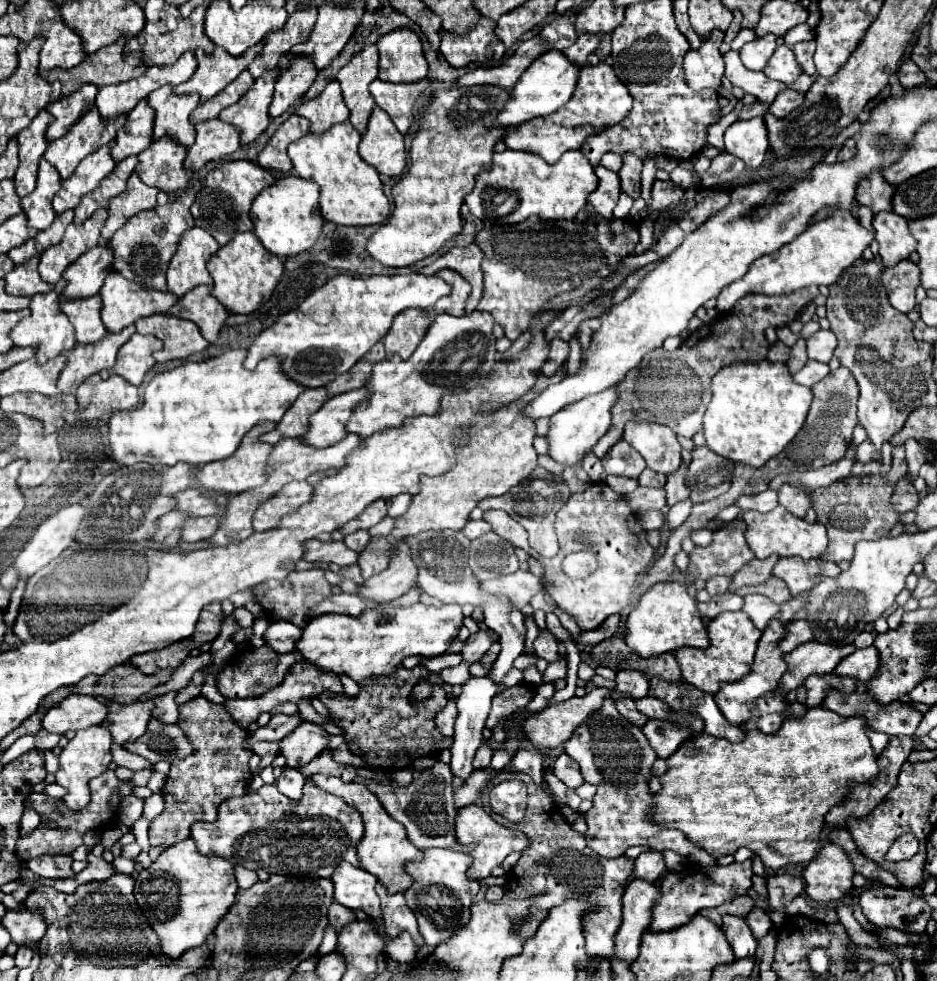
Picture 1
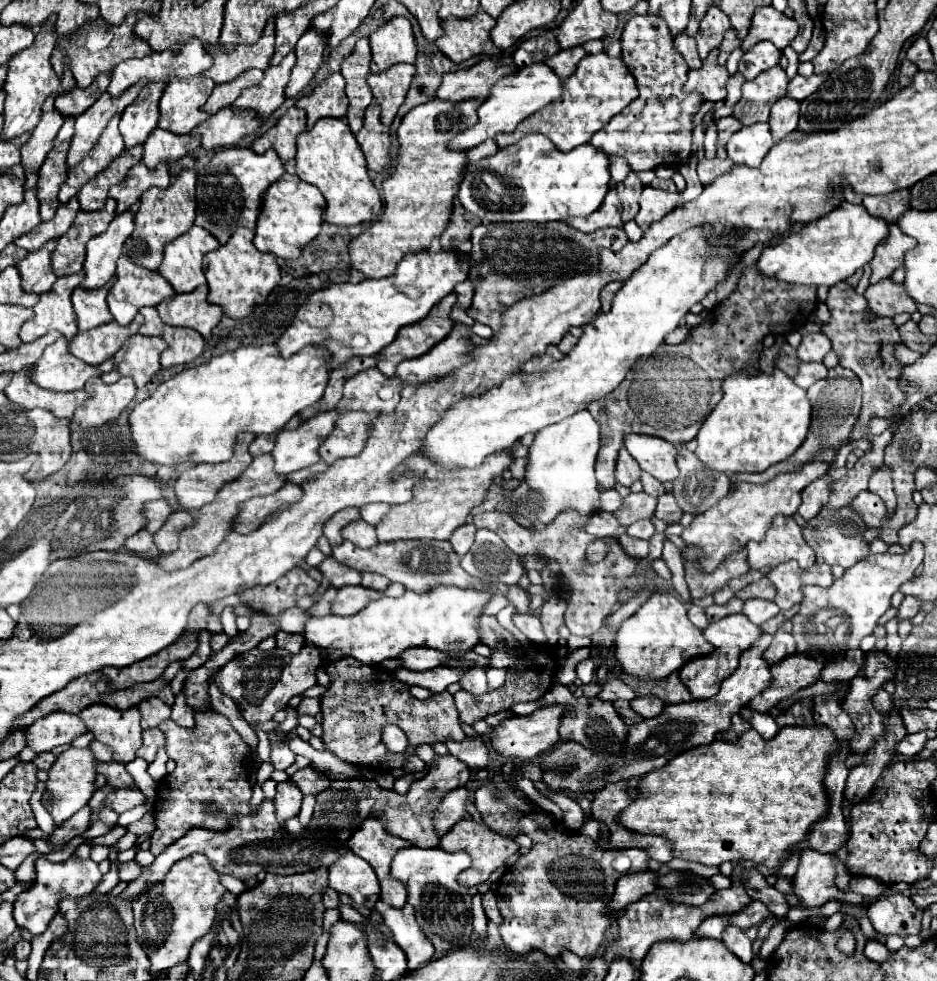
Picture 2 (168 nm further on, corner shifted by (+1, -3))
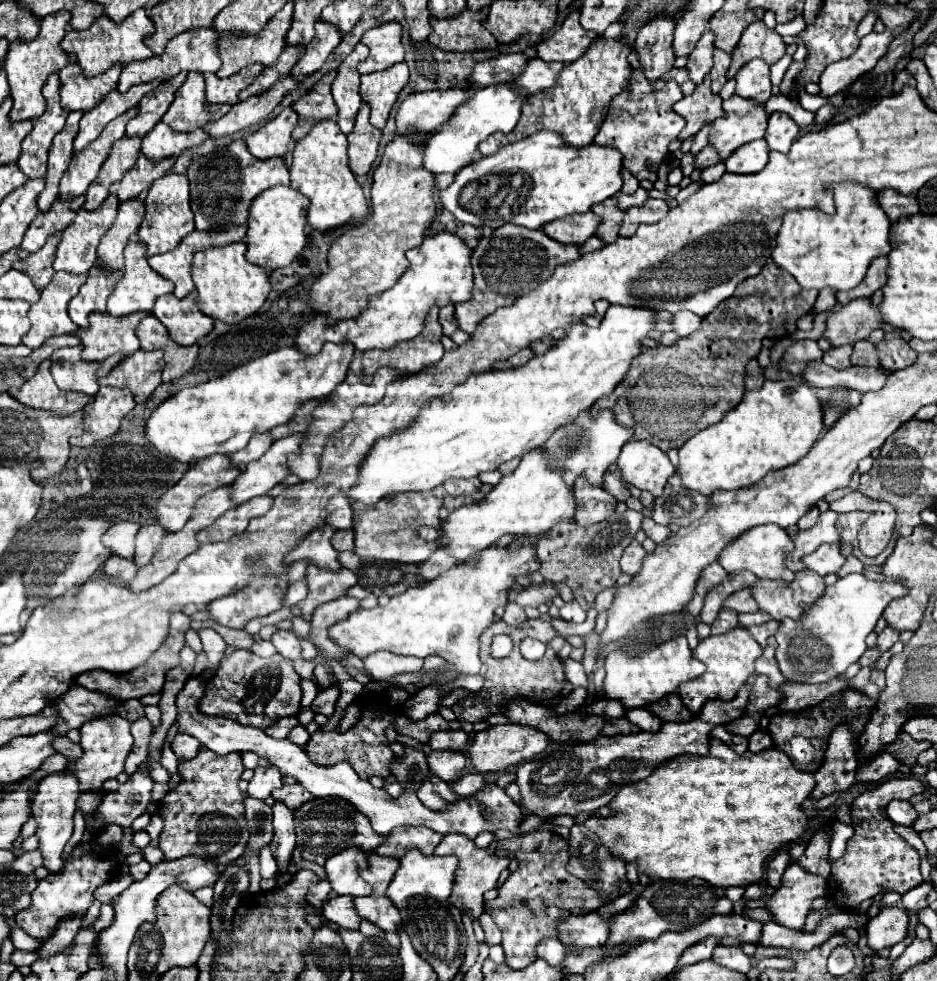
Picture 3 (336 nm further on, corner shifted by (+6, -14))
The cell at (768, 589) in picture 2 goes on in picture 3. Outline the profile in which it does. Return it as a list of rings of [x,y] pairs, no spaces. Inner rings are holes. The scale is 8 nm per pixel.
[[[744,588],[744,590],[736,592],[736,594],[732,594],[724,602],[724,608],[730,608],[730,610],[734,610],[738,614],[740,612],[756,612],[756,610],[760,610],[754,596],[752,596],[752,588]]]

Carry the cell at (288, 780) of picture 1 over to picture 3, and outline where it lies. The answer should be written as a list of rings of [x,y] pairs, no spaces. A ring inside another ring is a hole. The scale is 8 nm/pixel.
[[[276,802],[272,806],[272,814],[274,814],[274,820],[272,820],[274,838],[270,842],[270,848],[274,858],[278,860],[280,870],[284,870],[296,846],[296,820],[294,820],[294,812],[284,802]]]

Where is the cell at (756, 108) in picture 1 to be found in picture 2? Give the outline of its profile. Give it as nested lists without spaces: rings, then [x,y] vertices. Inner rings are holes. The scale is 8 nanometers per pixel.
[[[723,117],[723,119],[719,119],[717,121],[717,133],[719,133],[717,143],[725,145],[727,139],[729,139],[729,135],[733,135],[739,127],[741,127],[741,123],[735,117]]]

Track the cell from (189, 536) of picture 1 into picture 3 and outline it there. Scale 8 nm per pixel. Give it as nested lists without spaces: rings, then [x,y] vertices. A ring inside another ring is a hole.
[[[148,524],[148,526],[140,528],[140,532],[136,536],[136,554],[134,554],[136,566],[146,566],[152,562],[158,546],[166,534],[168,534],[168,530],[162,528],[160,524]]]

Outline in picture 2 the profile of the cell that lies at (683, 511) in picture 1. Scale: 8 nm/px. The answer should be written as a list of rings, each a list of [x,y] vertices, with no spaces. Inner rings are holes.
[[[665,541],[665,547],[663,547],[663,559],[667,561],[669,569],[671,569],[671,583],[673,583],[673,589],[675,593],[685,601],[685,603],[691,603],[691,595],[689,595],[689,589],[687,589],[687,583],[685,583],[685,567],[683,567],[683,561],[679,557],[679,547],[673,545],[671,541]]]

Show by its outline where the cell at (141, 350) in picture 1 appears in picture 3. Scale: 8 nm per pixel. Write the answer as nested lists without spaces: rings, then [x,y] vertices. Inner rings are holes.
[[[136,350],[128,354],[104,380],[100,380],[100,384],[112,388],[130,388],[136,402],[146,402],[146,398],[162,382],[162,368],[164,358],[158,350]]]

